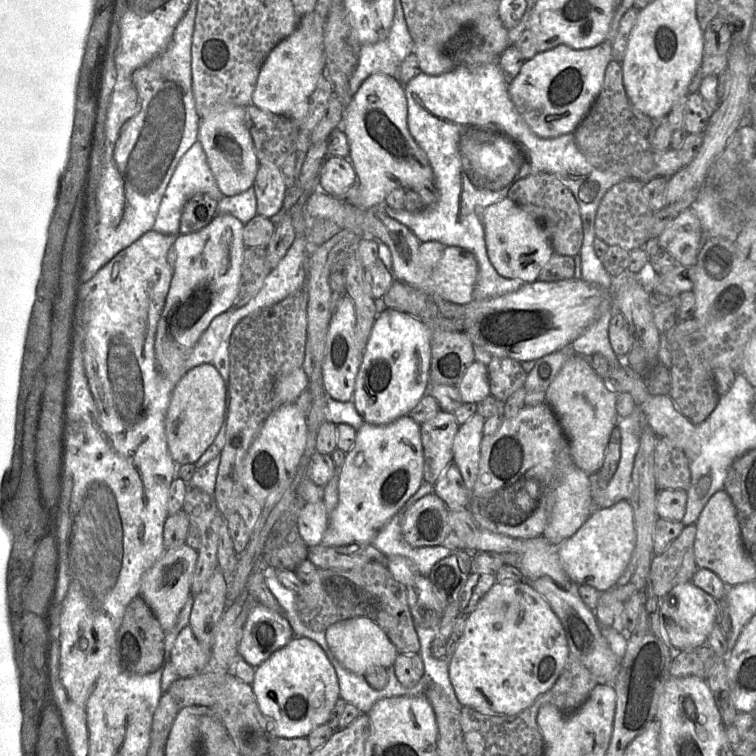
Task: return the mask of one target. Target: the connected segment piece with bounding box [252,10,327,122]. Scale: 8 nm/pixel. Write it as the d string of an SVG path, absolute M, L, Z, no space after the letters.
M315 10L300 17L295 31L271 51L257 79L256 88L252 95L254 105L274 114L287 116L298 122L304 120L308 112L311 96L325 67L324 29L326 18L327 16L321 16Z

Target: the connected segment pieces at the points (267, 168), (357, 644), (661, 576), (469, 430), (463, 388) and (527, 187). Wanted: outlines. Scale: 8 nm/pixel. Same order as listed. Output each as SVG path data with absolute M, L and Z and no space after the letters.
M259 158L259 168L253 184L258 215L272 219L282 207L287 191L281 169L267 159Z
M365 617L349 618L336 622L325 630L328 647L335 659L347 670L364 675L374 666L389 668L398 653L383 630L372 620Z
M696 524L685 526L663 553L653 556L649 584L658 599L675 586L691 581L697 571L694 555L696 531Z
M477 411L468 421L460 425L453 442L452 464L459 469L469 490L469 496L478 476L484 421Z
M475 360L458 384L463 403L482 402L490 393L487 367Z
M540 173L522 178L510 187L507 197L541 224L554 253L572 258L579 255L584 237L579 205L572 192L555 175Z

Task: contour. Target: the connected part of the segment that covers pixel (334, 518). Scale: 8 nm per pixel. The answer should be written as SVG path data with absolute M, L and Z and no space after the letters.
M402 416L386 425L372 425L364 422L356 432L354 446L346 453L344 465L338 468L338 502L329 513L328 528L322 539L322 544L326 546L370 545L388 520L417 492L425 481L421 424L417 421L409 416Z

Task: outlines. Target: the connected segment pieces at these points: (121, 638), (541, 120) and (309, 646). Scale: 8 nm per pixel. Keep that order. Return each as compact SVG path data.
M139 594L127 606L117 634L117 649L125 672L146 675L161 670L165 654L165 633L153 611Z
M608 40L586 49L561 44L524 61L508 91L516 110L538 137L549 139L575 131L601 91L606 67L612 60L611 45Z
M297 635L255 667L251 686L260 710L272 722L275 737L283 738L307 738L319 725L328 722L340 697L337 673L325 651L315 641Z

